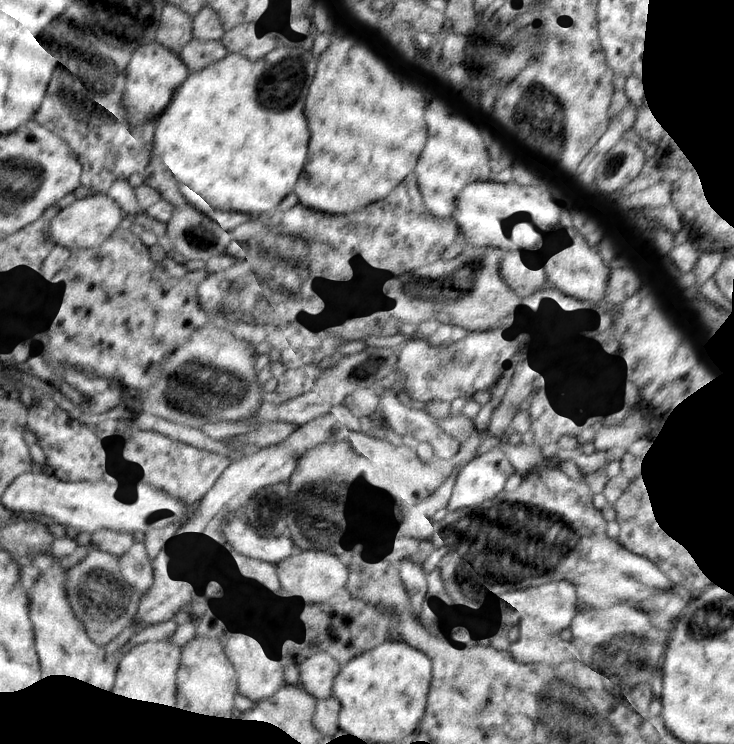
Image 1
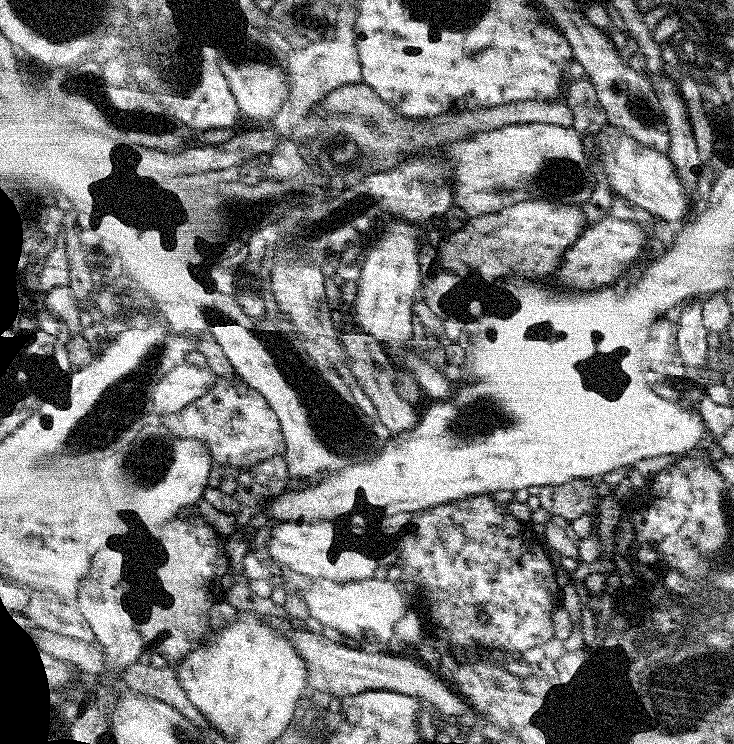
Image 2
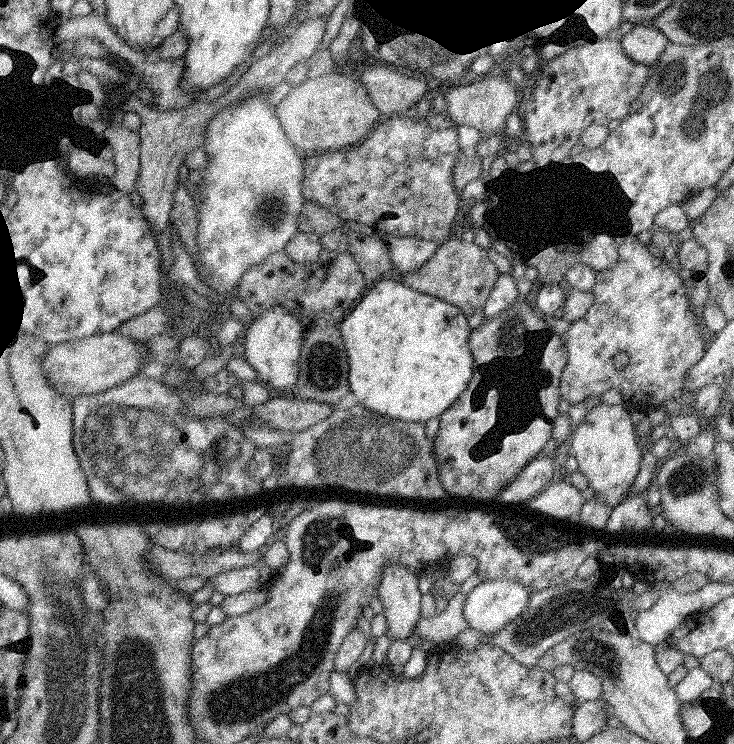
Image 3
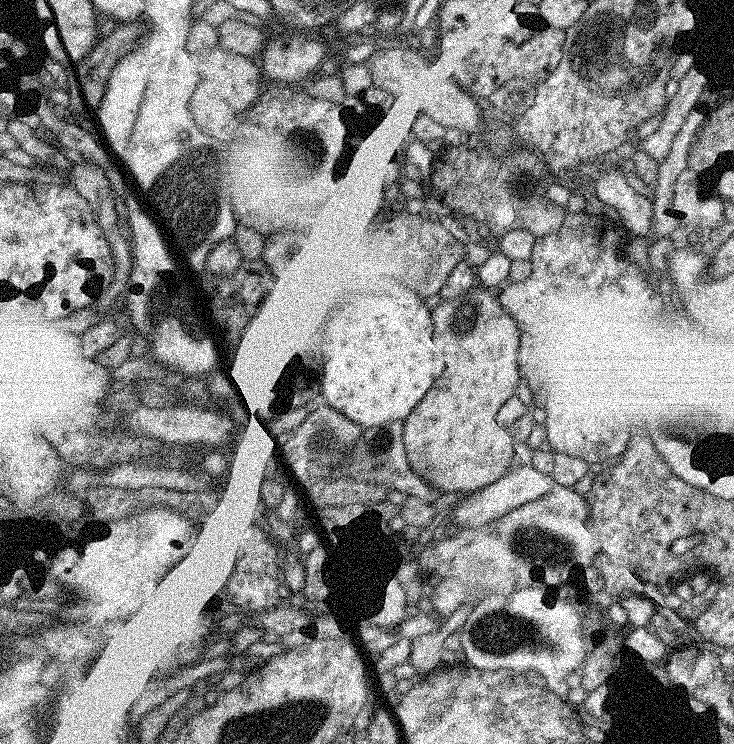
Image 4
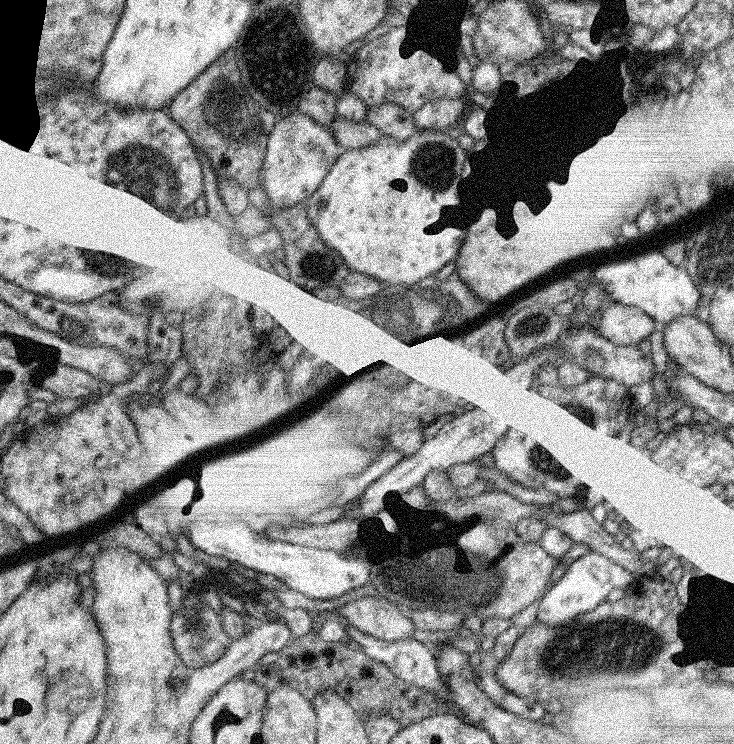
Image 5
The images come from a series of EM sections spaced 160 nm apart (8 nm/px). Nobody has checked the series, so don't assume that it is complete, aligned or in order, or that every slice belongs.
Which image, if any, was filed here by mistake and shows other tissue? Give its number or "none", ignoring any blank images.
2

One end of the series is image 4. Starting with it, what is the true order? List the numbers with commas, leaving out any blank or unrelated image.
4, 3, 5, 1

